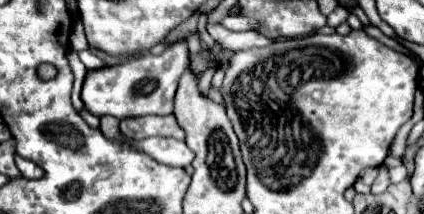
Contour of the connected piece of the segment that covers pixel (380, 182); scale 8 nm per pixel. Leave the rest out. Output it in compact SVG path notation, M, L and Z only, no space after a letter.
M381 166L379 168L379 176L375 178L375 182L371 184L371 192L373 194L379 194L379 192L385 192L387 186L389 186L389 172L387 172L387 166Z

